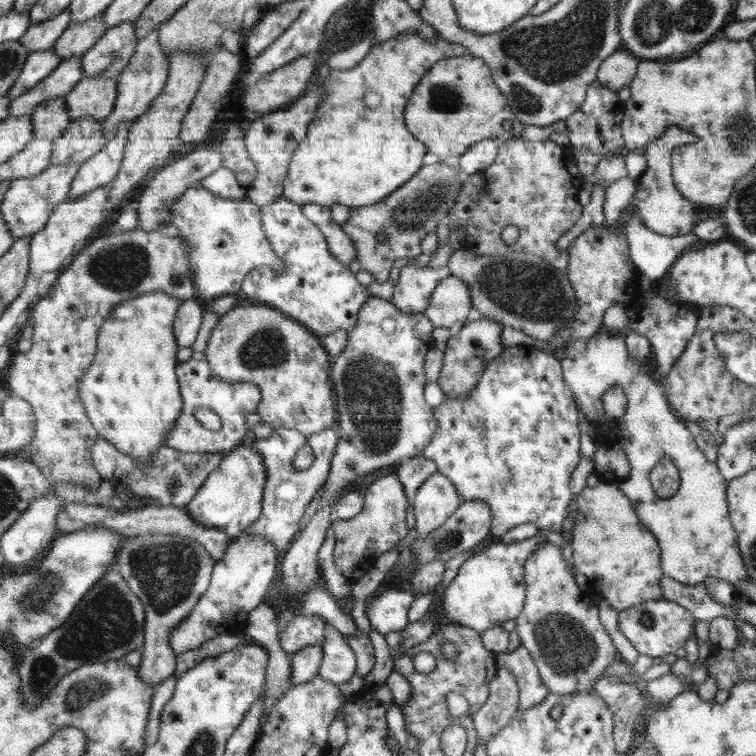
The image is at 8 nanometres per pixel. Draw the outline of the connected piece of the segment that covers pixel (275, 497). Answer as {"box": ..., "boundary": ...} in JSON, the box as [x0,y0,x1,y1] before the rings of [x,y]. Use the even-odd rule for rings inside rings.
{"box":[244,428,338,556],"boundary":[[[280,428],[274,430],[270,437],[258,438],[256,442],[249,443],[257,452],[263,455],[263,463],[266,466],[266,482],[262,502],[262,514],[254,524],[250,524],[244,533],[248,535],[262,535],[270,541],[274,541],[274,547],[281,556],[290,544],[300,534],[300,520],[306,512],[306,506],[312,502],[320,488],[325,486],[331,471],[331,461],[338,443],[338,434],[335,428],[323,432],[304,436],[293,429]],[[304,444],[309,444],[314,451],[314,463],[306,470],[295,470],[292,462],[296,453]]]}

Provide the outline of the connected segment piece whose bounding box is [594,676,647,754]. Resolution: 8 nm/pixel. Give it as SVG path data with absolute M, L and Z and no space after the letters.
M612 676L598 679L594 692L601 696L614 716L612 736L615 748L622 754L628 754L634 748L632 742L635 739L636 720L647 706L642 689L636 683L622 682L620 676Z

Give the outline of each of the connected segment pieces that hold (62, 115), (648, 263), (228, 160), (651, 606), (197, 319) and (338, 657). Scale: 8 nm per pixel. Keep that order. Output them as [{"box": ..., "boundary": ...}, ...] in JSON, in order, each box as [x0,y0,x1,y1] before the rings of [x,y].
[{"box":[32,96,70,140],"boundary":[[[60,96],[42,101],[34,109],[32,123],[34,123],[34,137],[38,139],[56,140],[62,136],[69,125],[70,113],[66,111],[66,99]]]},{"box":[621,214,703,281],"boundary":[[[636,214],[628,216],[621,228],[638,274],[650,281],[666,277],[682,253],[703,243],[694,233],[670,236],[652,232],[640,223]]]},{"box":[220,125,256,187],"boundary":[[[236,125],[228,127],[226,138],[222,140],[220,146],[220,153],[222,153],[222,166],[230,168],[242,187],[250,187],[250,183],[256,177],[256,166],[253,160],[250,160],[240,127]]]},{"box":[618,598,696,658],"boundary":[[[662,598],[634,604],[619,611],[618,621],[620,621],[618,624],[620,631],[632,642],[639,654],[656,658],[674,654],[678,648],[682,648],[688,641],[690,633],[694,631],[696,620],[683,606]]]},{"box":[173,298,204,347],"boundary":[[[198,298],[182,301],[174,315],[173,333],[179,347],[191,347],[197,337],[204,318],[204,308]]]},{"box":[319,621,356,684],"boundary":[[[326,621],[324,644],[322,644],[322,662],[319,676],[332,684],[348,682],[356,673],[355,652],[350,648],[343,635]]]}]

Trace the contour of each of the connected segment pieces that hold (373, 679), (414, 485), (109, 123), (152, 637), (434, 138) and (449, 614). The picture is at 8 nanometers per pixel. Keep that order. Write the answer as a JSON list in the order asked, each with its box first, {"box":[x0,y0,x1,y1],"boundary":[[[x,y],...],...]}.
[{"box":[364,626,392,687],"boundary":[[[371,626],[369,639],[372,641],[372,647],[374,647],[374,660],[375,664],[372,670],[364,677],[364,685],[371,685],[378,687],[379,685],[386,685],[388,676],[392,674],[392,648],[388,646],[384,635],[380,634],[380,631],[374,629]]]},{"box":[396,455,437,530],"boundary":[[[422,455],[401,460],[398,465],[400,467],[396,472],[396,477],[400,479],[403,490],[410,500],[408,510],[406,510],[406,525],[410,530],[416,525],[416,517],[414,516],[416,492],[431,474],[437,472],[437,467],[432,460],[428,460]]]},{"box":[102,27,170,140],"boundary":[[[158,27],[153,28],[136,45],[134,54],[130,57],[126,68],[118,75],[118,95],[112,112],[102,121],[102,133],[108,140],[117,135],[118,127],[130,125],[136,117],[144,115],[150,108],[150,103],[164,89],[170,66],[169,54],[158,43]]]},{"box":[113,533,214,685],"boundary":[[[152,533],[122,539],[113,559],[113,568],[124,577],[144,605],[144,646],[138,666],[142,681],[156,685],[175,672],[177,655],[170,647],[170,632],[174,632],[208,590],[214,566],[202,544],[185,536]]]},{"box":[404,53,526,163],"boundary":[[[468,53],[434,63],[409,98],[404,120],[410,134],[424,142],[428,152],[436,154],[441,161],[454,163],[472,144],[484,139],[501,142],[518,137],[526,127],[494,85],[489,66]]]},{"box":[442,532,547,634],"boundary":[[[540,532],[517,543],[495,541],[488,548],[468,558],[442,596],[442,614],[450,622],[471,628],[480,634],[486,628],[500,627],[506,620],[516,620],[526,598],[526,562],[538,548],[547,543],[546,533]]]}]

